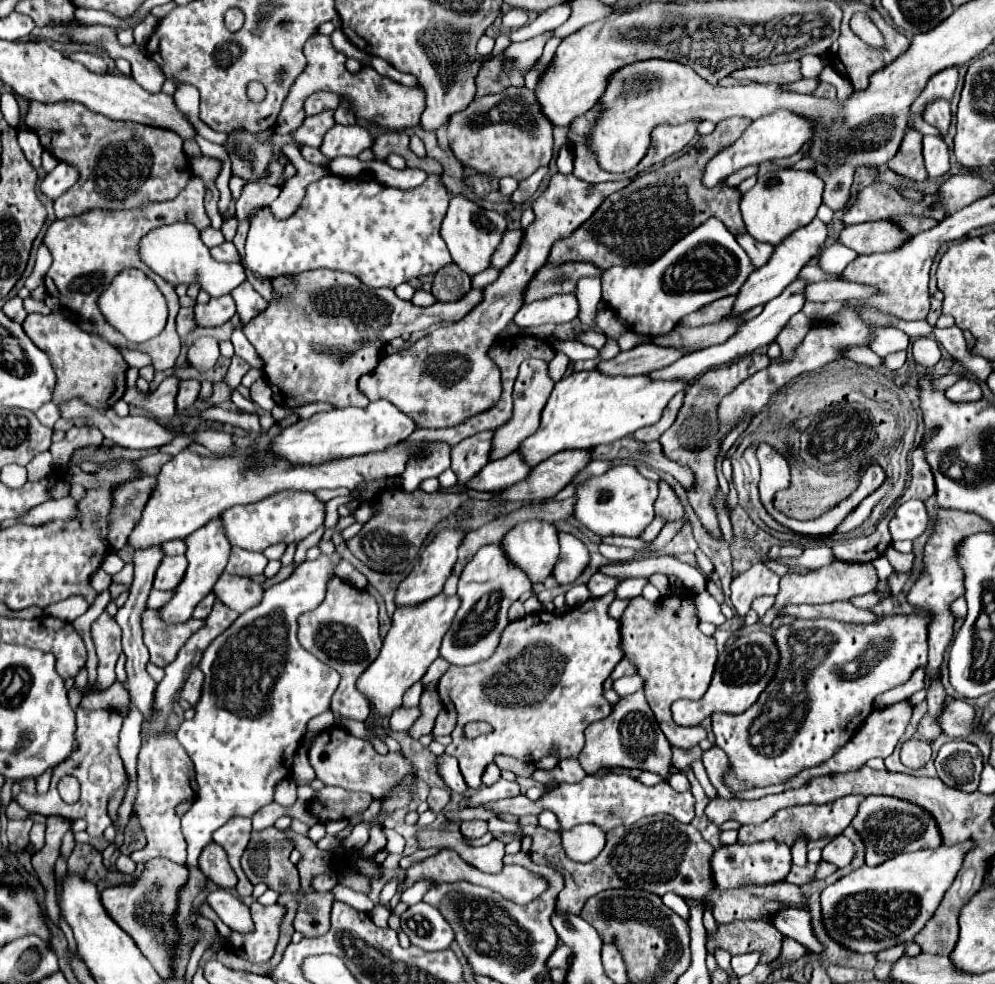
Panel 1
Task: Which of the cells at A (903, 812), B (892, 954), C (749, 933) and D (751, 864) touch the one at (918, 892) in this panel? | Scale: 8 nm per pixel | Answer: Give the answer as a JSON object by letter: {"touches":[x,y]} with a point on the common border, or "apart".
{"A":{"touches":[903,852]},"B":{"touches":[890,947]},"C":"apart","D":"apart"}

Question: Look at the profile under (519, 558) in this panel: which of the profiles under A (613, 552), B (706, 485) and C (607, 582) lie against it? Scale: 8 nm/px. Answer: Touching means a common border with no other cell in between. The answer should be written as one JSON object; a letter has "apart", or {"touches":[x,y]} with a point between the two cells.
{"A":"apart","B":"apart","C":"apart"}

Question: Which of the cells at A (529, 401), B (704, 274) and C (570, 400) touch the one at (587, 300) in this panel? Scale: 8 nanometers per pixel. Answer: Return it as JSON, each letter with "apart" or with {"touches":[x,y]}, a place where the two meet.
{"A":"apart","B":{"touches":[601,288]},"C":"apart"}

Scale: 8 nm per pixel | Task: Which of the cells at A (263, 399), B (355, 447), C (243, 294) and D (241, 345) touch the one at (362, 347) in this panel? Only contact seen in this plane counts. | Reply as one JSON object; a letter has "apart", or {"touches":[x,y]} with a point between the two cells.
{"A":{"touches":[270,388]},"B":{"touches":[353,406]},"C":{"touches":[257,315]},"D":{"touches":[254,348]}}

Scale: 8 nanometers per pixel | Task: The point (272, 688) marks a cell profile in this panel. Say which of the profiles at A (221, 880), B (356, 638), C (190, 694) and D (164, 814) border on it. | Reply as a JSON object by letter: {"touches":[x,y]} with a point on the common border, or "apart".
{"A":{"touches":[201,853]},"B":{"touches":[312,653]},"C":{"touches":[202,685]},"D":{"touches":[192,763]}}

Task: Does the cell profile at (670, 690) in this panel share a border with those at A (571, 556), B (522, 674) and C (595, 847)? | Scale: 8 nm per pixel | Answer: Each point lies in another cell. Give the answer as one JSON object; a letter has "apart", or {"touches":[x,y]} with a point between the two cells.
{"A":"apart","B":{"touches":[621,638]},"C":"apart"}

